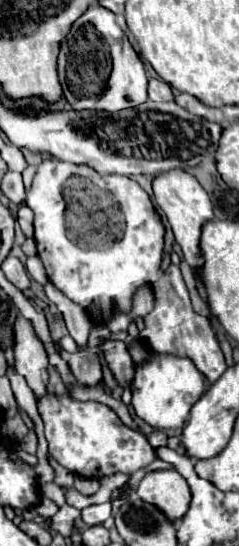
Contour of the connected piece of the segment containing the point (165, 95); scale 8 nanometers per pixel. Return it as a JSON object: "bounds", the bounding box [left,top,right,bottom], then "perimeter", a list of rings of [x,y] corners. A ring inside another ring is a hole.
{"bounds":[147,79,173,101],"perimeter":[[[149,79],[147,93],[149,93],[151,101],[171,101],[173,99],[171,87],[165,81],[161,81],[161,79]]]}

